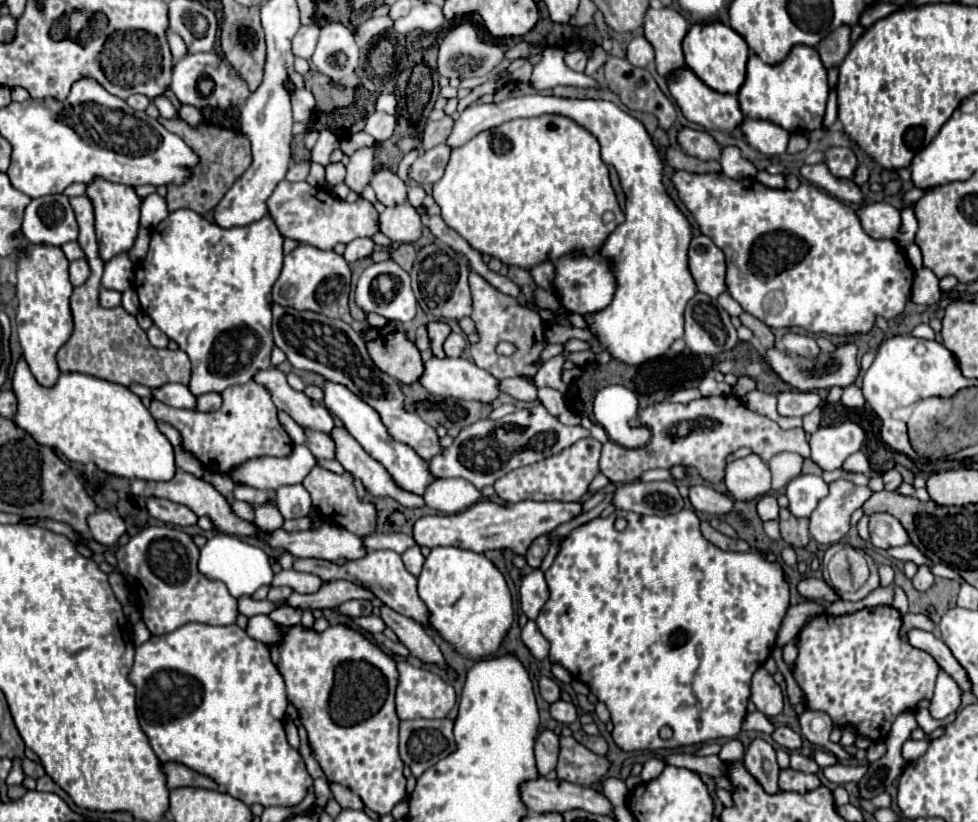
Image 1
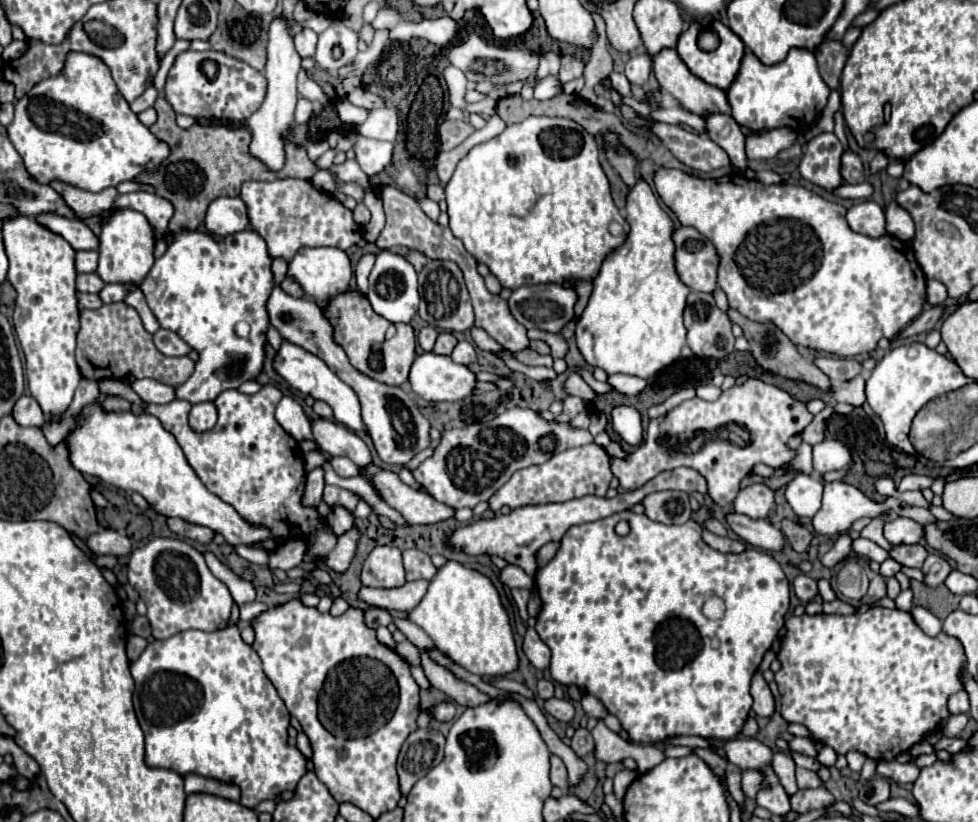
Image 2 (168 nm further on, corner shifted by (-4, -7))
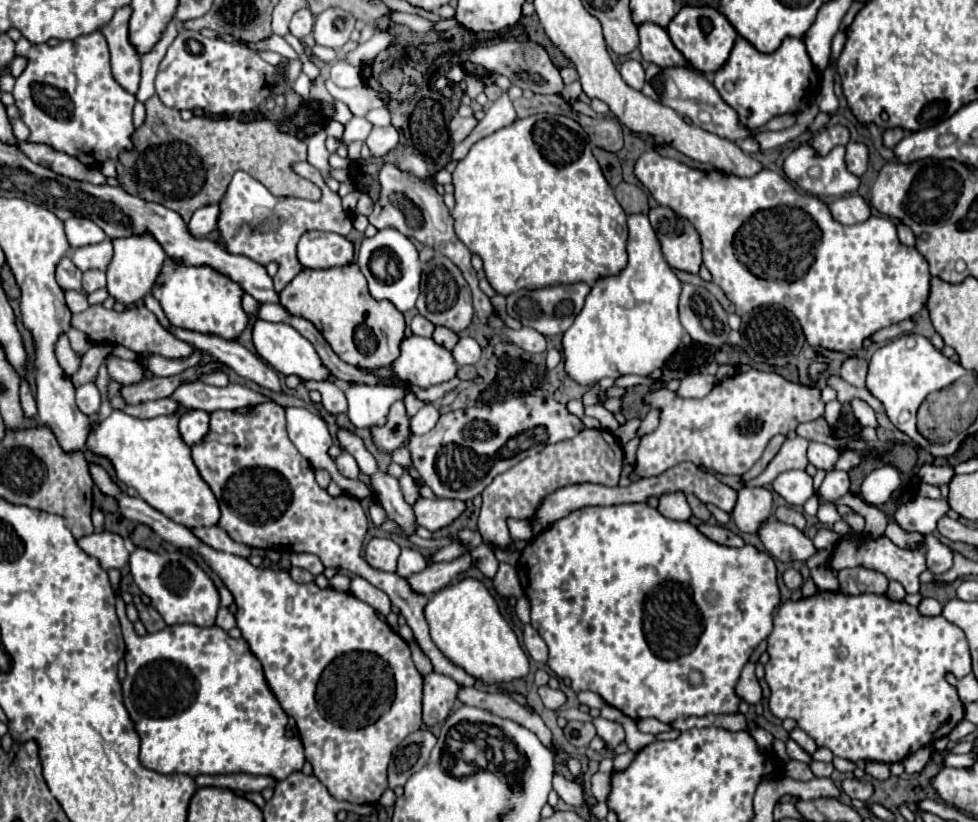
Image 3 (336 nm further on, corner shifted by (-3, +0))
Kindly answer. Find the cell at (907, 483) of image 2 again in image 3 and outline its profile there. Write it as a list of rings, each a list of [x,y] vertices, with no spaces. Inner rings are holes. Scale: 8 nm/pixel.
[[[925,464],[919,470],[919,478],[923,482],[927,482],[927,484],[933,484],[933,486],[949,484],[953,476],[955,476],[955,472],[953,472],[951,466],[931,466],[931,464]]]

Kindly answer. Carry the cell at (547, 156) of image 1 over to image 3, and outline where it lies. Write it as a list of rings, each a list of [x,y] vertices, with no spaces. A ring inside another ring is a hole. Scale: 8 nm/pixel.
[[[535,114],[475,142],[453,172],[453,186],[455,234],[483,260],[485,276],[497,294],[575,282],[595,284],[627,266],[627,230],[617,230],[627,228],[627,216],[591,154],[587,132],[567,116]]]

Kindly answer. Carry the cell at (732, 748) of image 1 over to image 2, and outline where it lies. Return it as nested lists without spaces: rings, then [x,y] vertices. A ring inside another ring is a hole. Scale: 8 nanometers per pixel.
[[[734,739],[734,741],[714,741],[714,745],[720,745],[726,749],[728,761],[738,765],[740,769],[760,769],[772,759],[772,751],[762,745],[756,739]]]

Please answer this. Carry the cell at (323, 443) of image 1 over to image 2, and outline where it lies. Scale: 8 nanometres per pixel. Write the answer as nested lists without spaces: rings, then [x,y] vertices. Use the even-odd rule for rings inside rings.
[[[332,457],[330,463],[332,463],[332,469],[340,477],[354,477],[354,475],[358,475],[358,467],[348,457]]]

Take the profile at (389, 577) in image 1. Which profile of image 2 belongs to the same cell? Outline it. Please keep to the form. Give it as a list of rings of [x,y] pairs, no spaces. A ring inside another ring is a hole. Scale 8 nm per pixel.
[[[390,545],[376,547],[364,561],[360,581],[366,587],[394,589],[406,583],[402,567],[402,551]]]

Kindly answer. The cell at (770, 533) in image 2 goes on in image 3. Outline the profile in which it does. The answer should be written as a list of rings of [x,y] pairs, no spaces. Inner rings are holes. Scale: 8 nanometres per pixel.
[[[769,518],[769,522],[765,522],[765,526],[759,530],[759,538],[767,552],[781,562],[805,562],[819,552],[809,536],[795,526],[777,522],[777,518]]]

